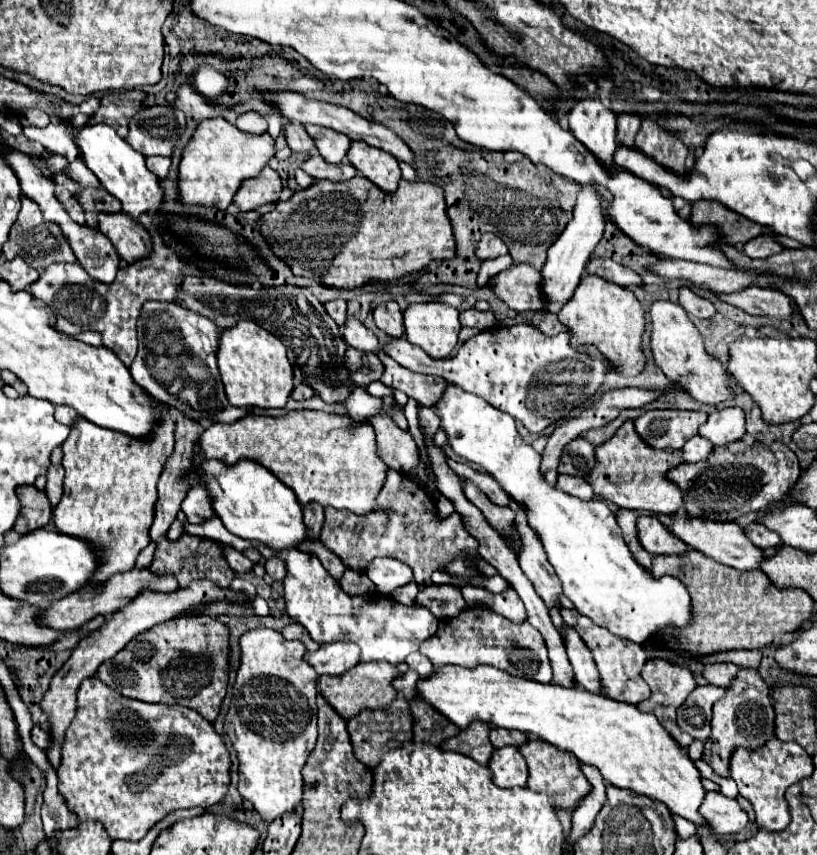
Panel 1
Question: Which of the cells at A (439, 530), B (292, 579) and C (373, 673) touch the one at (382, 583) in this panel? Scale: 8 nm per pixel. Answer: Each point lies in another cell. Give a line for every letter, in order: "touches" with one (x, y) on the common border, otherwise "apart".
A: touches (396, 559)
B: touches (383, 594)
C: apart

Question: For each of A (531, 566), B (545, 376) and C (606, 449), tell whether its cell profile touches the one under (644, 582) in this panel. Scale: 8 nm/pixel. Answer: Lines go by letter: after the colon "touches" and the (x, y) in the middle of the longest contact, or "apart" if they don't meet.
A: touches (540, 541)
B: touches (483, 399)
C: touches (605, 500)

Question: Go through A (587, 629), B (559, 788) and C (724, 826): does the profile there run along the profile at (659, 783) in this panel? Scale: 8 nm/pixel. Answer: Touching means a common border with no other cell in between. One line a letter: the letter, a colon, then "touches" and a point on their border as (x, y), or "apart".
A: touches (619, 700)
B: touches (557, 748)
C: touches (698, 810)

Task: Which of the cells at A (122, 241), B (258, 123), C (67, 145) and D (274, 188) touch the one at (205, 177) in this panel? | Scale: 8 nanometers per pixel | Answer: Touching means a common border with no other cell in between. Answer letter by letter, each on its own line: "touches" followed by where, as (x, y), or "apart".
A: apart
B: touches (246, 130)
C: apart
D: touches (247, 179)

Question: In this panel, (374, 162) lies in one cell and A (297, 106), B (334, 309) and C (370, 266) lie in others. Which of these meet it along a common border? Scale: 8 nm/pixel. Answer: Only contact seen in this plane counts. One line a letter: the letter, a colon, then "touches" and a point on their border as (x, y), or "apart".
A: touches (377, 147)
B: apart
C: touches (378, 185)

